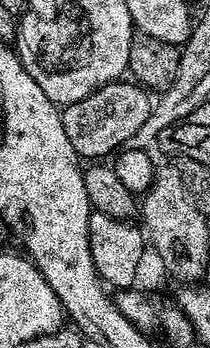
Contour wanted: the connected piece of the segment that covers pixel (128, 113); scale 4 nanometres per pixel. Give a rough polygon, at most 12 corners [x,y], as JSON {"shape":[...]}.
{"shape":[[137,82],[60,109],[78,157],[112,157],[154,105]]}

